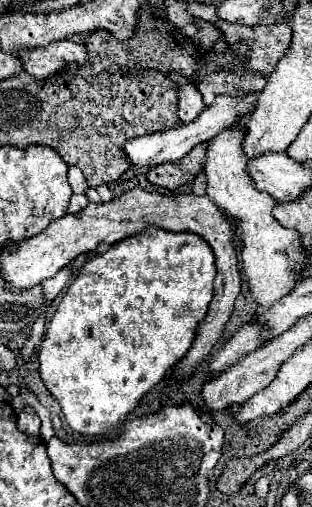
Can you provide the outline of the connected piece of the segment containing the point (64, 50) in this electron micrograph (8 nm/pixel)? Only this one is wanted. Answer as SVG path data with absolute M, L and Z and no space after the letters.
M60 39L40 49L20 49L18 59L26 73L32 73L36 79L48 79L68 65L84 65L86 47L70 39Z

